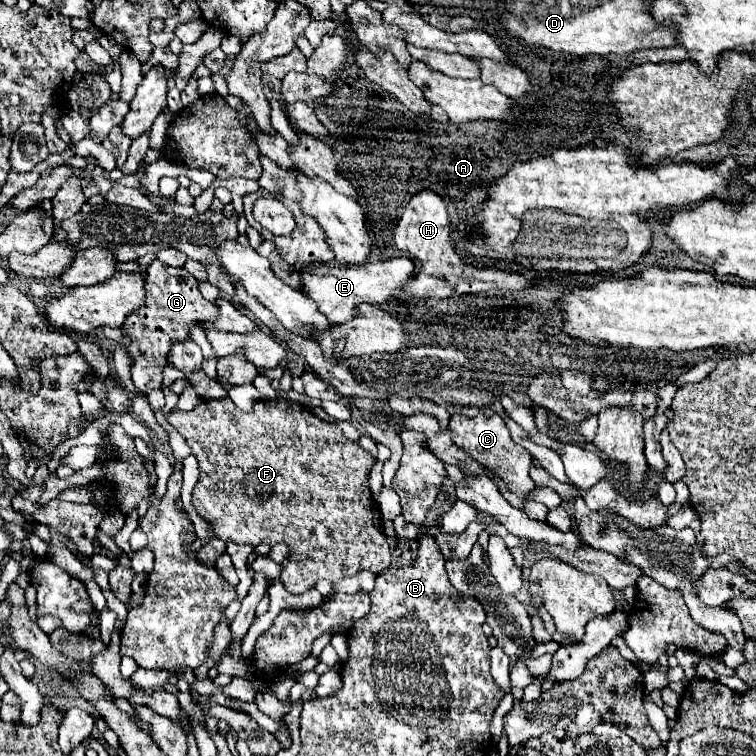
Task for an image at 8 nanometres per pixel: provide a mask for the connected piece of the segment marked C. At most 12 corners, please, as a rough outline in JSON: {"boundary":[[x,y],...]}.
{"boundary":[[453,415],[455,443],[501,477],[499,491],[523,509],[535,487],[531,455],[505,421]]}

